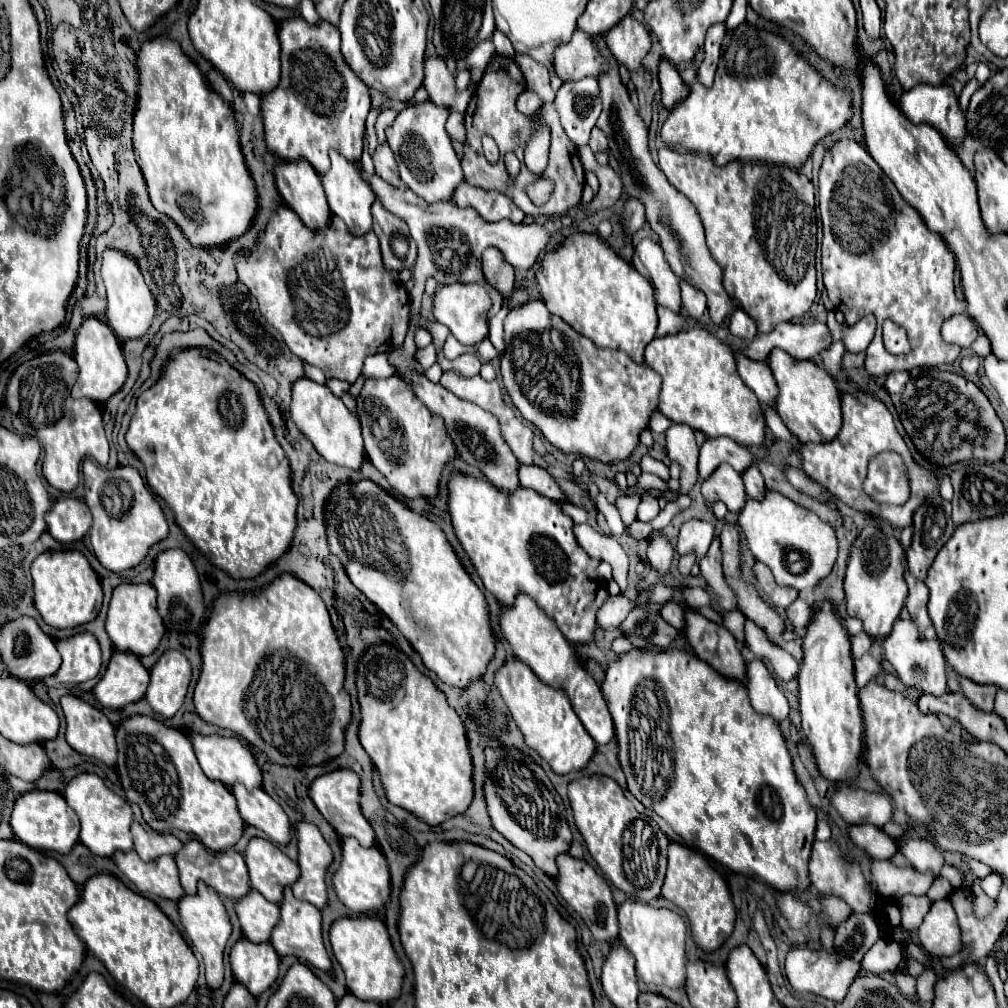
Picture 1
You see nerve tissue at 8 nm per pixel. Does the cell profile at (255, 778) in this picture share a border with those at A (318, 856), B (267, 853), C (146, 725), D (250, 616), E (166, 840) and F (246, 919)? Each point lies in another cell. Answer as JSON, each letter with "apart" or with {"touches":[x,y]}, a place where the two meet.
{"A":"apart","B":"apart","C":{"touches":[201,767]},"D":{"touches":[245,742]},"E":"apart","F":"apart"}

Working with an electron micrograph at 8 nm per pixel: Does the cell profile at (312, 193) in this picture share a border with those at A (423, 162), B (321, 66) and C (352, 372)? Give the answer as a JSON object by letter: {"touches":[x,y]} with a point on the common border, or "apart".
{"A":"apart","B":{"touches":[303,159]},"C":{"touches":[303,221]}}

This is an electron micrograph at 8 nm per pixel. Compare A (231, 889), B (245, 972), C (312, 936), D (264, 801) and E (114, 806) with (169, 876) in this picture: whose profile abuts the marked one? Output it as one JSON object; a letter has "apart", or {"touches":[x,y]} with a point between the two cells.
{"A":{"touches":[178,875]},"B":"apart","C":"apart","D":"apart","E":{"touches":[121,850]}}

